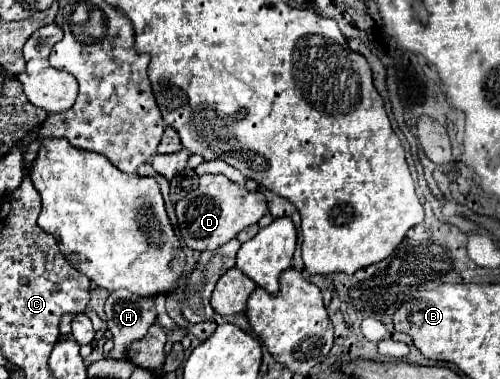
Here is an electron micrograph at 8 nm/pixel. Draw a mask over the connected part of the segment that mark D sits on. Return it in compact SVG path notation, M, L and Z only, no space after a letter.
M204 174L194 192L188 192L184 200L176 202L176 216L182 238L188 248L204 252L224 246L228 240L236 238L240 230L250 224L256 224L268 212L266 200L258 192L250 192L222 174Z

